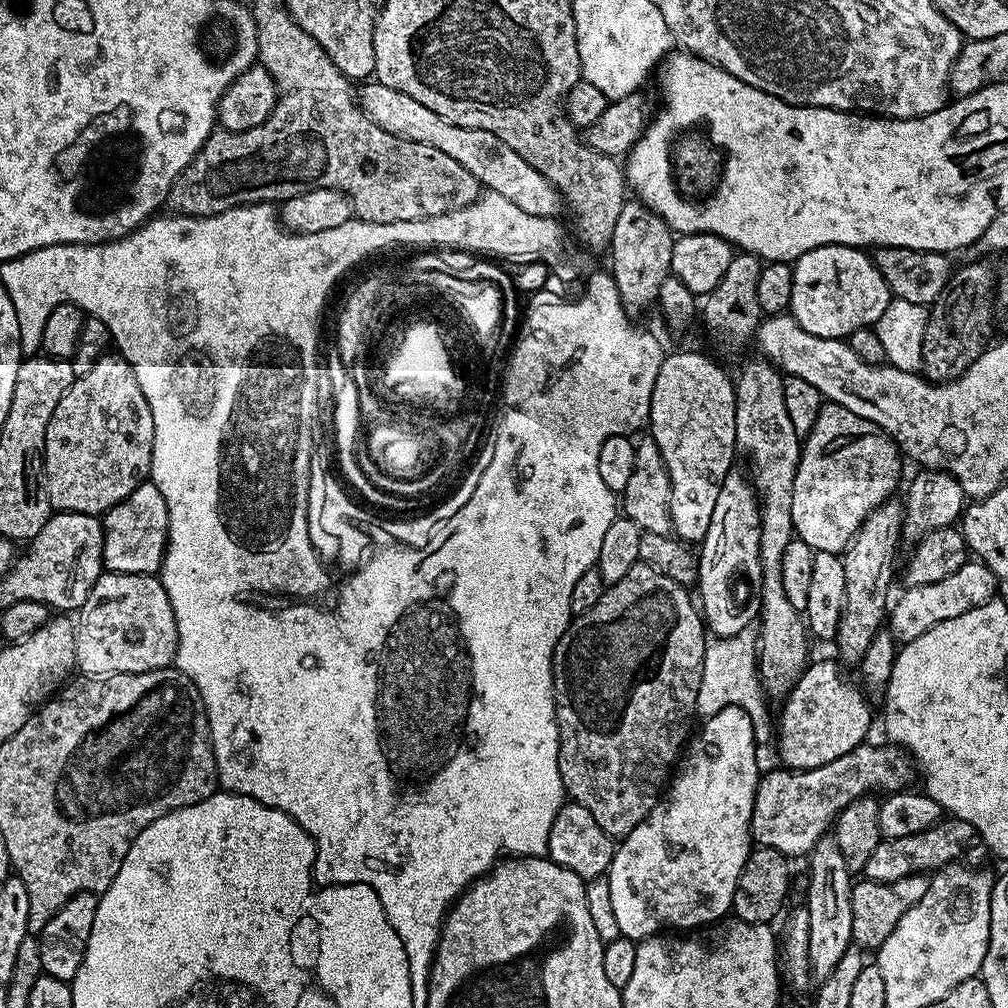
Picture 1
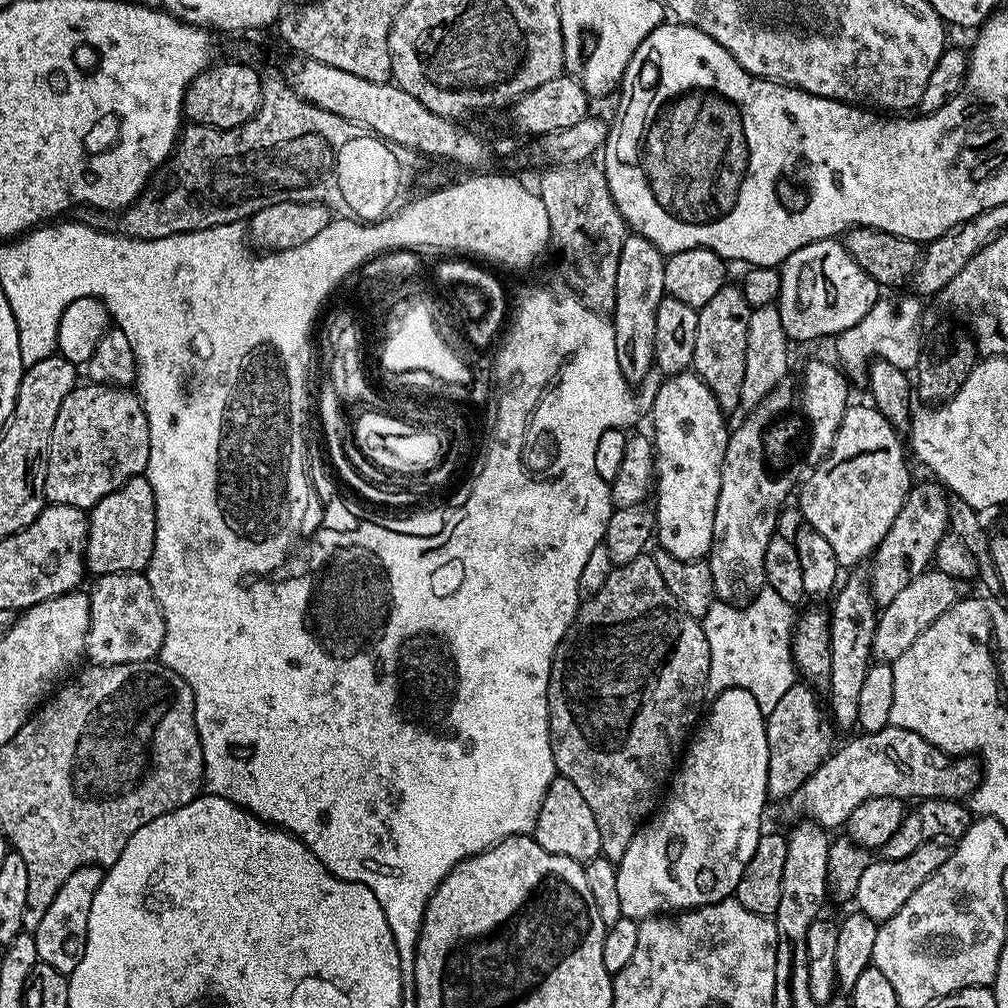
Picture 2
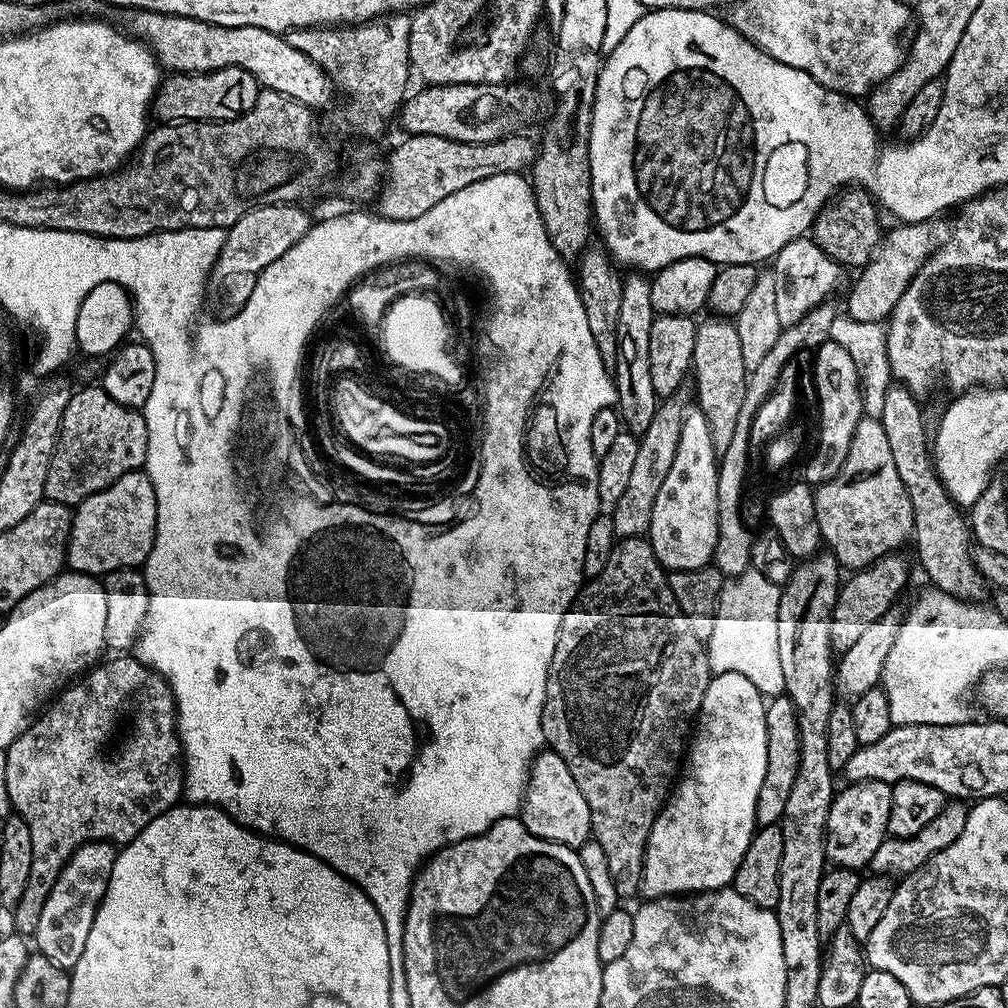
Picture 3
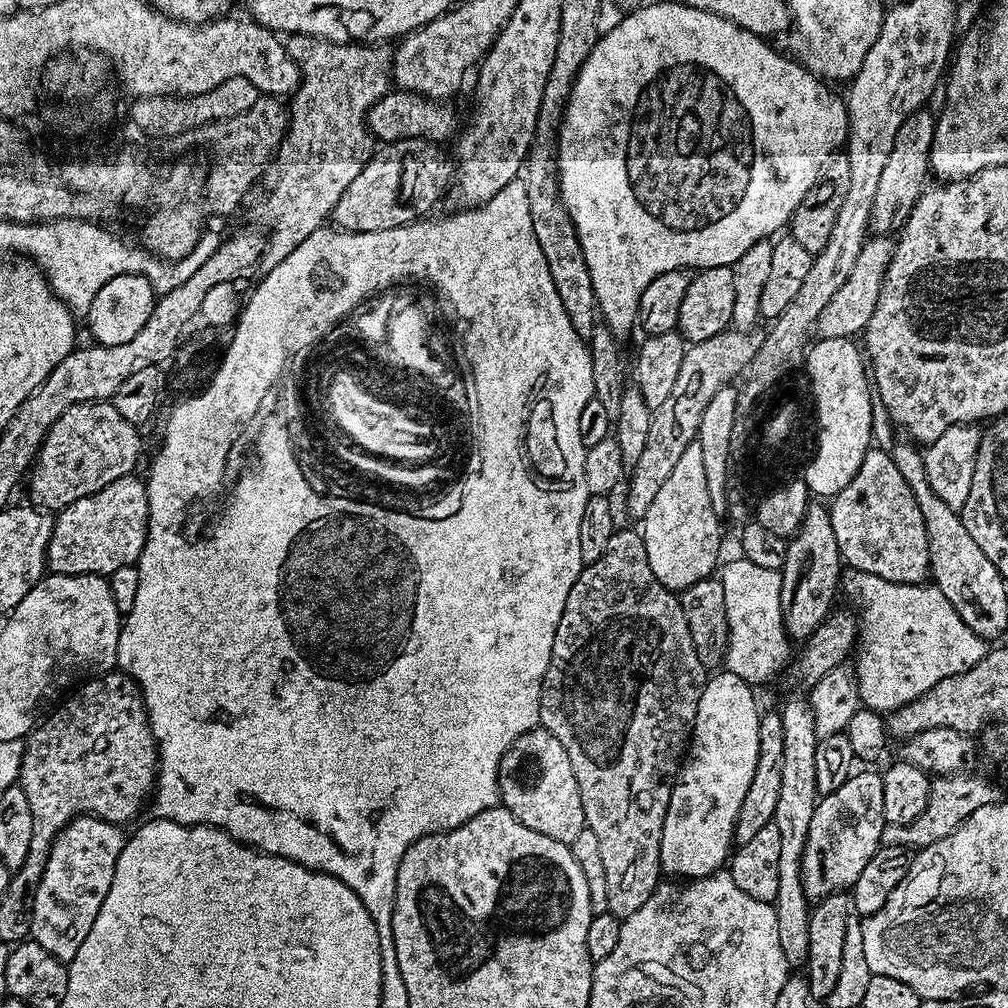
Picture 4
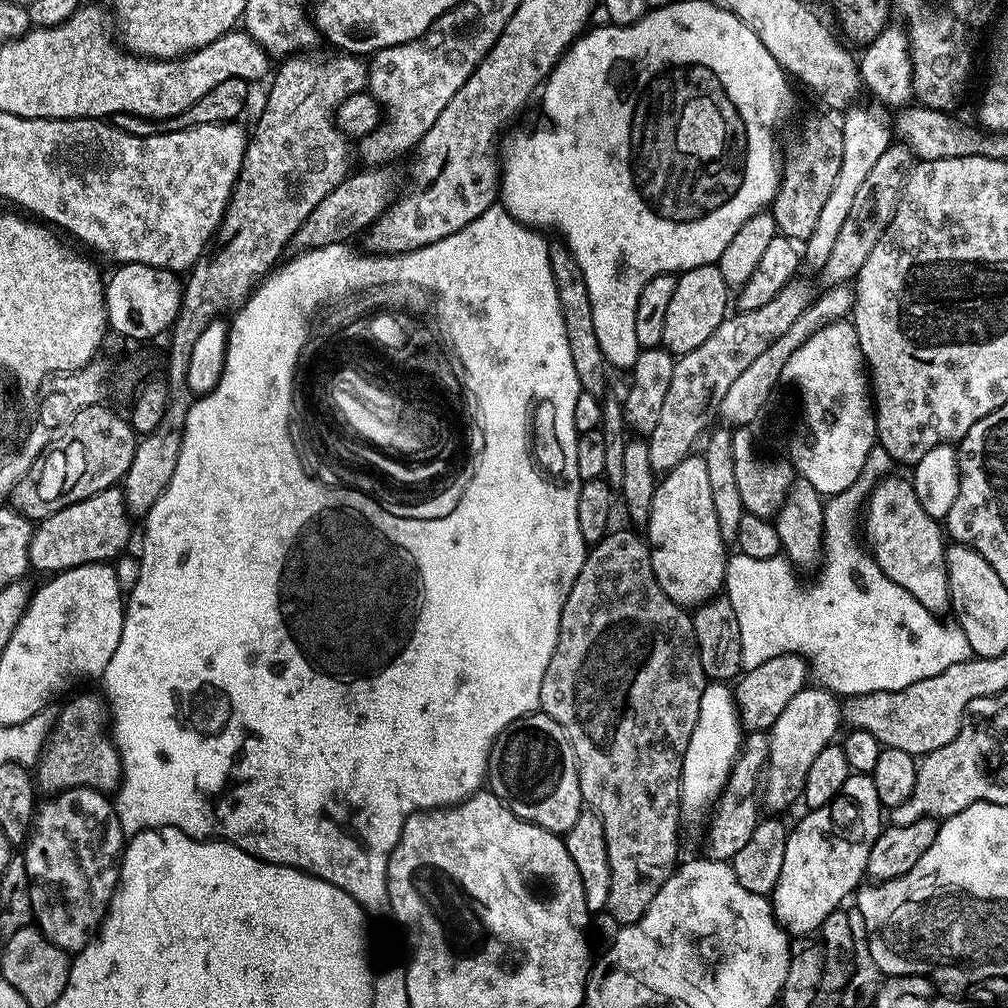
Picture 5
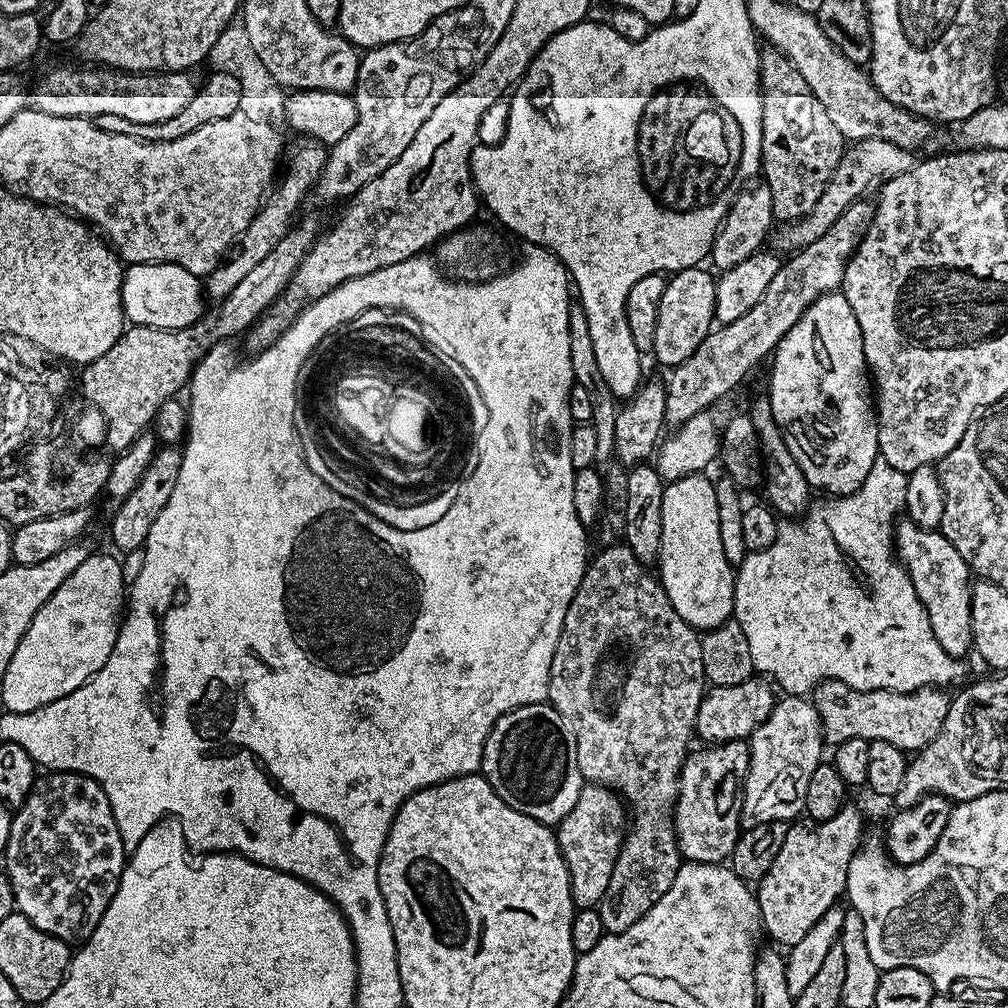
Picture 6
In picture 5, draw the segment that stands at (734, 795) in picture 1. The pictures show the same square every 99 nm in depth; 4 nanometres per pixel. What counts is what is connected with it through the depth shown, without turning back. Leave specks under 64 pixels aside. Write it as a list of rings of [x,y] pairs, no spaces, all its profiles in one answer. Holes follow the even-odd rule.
[[[724,682],[705,683],[702,702],[698,706],[698,722],[694,722],[694,734],[690,734],[690,742],[682,758],[680,819],[685,825],[703,825],[711,817],[716,801],[724,793],[741,747],[742,725],[740,715],[736,713],[733,689]]]

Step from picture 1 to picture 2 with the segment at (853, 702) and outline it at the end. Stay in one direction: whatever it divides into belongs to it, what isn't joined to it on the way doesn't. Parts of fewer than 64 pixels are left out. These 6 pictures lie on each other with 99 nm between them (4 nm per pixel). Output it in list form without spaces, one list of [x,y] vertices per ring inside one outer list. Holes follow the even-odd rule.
[[[789,683],[786,694],[782,694],[774,710],[766,713],[764,722],[768,743],[768,795],[773,801],[787,801],[794,795],[834,748],[834,728],[822,707],[821,697],[819,700],[807,683],[799,683]]]

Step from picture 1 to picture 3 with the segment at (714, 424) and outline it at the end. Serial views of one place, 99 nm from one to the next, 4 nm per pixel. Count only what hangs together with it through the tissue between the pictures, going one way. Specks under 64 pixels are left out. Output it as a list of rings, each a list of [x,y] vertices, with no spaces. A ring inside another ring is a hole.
[[[692,406],[684,413],[682,434],[678,434],[678,450],[674,450],[674,462],[666,479],[662,482],[662,490],[658,490],[658,498],[654,502],[654,514],[650,518],[650,526],[646,539],[652,543],[658,562],[668,572],[678,570],[698,570],[709,567],[713,563],[718,546],[718,453],[714,450],[714,438],[710,436],[710,426],[706,426],[706,418],[699,407]]]

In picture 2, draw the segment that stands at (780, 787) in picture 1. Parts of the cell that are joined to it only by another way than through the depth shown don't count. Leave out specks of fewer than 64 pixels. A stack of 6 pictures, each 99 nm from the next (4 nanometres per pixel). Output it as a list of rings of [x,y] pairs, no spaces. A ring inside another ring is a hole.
[[[889,726],[852,738],[849,744],[841,748],[839,745],[828,755],[812,777],[790,797],[790,804],[804,812],[800,814],[826,830],[847,825],[850,814],[870,798],[893,796],[905,802],[933,798],[963,801],[980,785],[982,768],[971,755],[951,756],[905,728]]]

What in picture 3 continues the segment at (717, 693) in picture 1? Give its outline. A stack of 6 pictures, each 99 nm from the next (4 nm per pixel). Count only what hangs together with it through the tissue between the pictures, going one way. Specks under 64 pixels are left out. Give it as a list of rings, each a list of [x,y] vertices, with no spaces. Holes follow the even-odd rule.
[[[751,566],[742,574],[725,579],[713,616],[714,630],[706,642],[708,666],[715,674],[743,674],[771,698],[784,692],[782,665],[778,659],[778,602],[781,585],[770,582]]]

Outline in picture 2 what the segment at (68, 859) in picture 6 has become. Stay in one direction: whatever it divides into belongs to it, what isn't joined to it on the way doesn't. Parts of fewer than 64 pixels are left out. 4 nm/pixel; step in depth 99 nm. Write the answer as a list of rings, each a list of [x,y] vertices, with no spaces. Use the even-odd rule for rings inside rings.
[[[87,864],[84,868],[74,870],[66,882],[62,882],[62,890],[54,894],[54,902],[50,902],[50,910],[38,922],[36,937],[36,959],[39,963],[54,966],[54,970],[71,974],[78,966],[82,954],[86,950],[86,938],[90,926],[90,906],[94,902],[94,894],[98,894],[98,886],[102,886],[105,869],[98,864]]]

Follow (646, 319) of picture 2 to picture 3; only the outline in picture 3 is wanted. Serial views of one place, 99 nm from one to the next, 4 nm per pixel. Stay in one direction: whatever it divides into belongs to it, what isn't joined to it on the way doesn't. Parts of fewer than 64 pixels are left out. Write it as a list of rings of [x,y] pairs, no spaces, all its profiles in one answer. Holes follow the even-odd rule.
[[[628,274],[623,277],[622,302],[618,313],[617,361],[610,369],[616,384],[616,403],[623,427],[639,438],[654,422],[658,397],[650,375],[650,326],[657,312],[650,302],[651,279],[644,274]]]

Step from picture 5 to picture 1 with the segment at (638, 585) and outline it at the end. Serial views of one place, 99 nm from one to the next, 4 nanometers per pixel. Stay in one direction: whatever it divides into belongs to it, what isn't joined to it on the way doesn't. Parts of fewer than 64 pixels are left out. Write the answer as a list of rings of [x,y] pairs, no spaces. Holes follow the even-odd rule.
[[[643,562],[635,564],[617,584],[609,584],[605,587],[602,598],[598,598],[598,602],[594,602],[594,606],[590,606],[586,614],[575,617],[569,623],[568,629],[560,633],[558,646],[552,650],[552,698],[560,735],[558,770],[563,787],[575,803],[586,806],[586,810],[590,810],[594,822],[598,822],[598,826],[602,826],[602,830],[606,830],[606,834],[613,838],[628,836],[630,830],[634,830],[634,826],[638,826],[638,822],[645,820],[650,810],[654,810],[654,806],[660,801],[662,789],[669,783],[674,772],[674,765],[693,731],[692,720],[694,721],[696,716],[698,686],[702,682],[706,625],[693,597],[692,600],[688,597],[688,592],[689,589],[685,585],[674,582],[674,578],[666,578],[666,574],[662,574],[657,568],[652,568]]]

